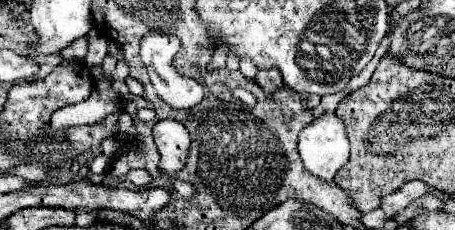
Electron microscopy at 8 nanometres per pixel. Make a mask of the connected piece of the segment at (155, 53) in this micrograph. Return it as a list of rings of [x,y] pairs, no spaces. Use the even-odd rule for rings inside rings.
[[[146,33],[140,41],[140,57],[144,61],[144,65],[148,67],[150,79],[154,89],[158,91],[158,95],[172,107],[176,109],[192,109],[196,107],[196,103],[202,101],[202,85],[196,83],[194,79],[188,79],[184,75],[180,75],[174,67],[172,67],[172,59],[180,49],[180,40],[174,35],[164,35],[164,33]]]

